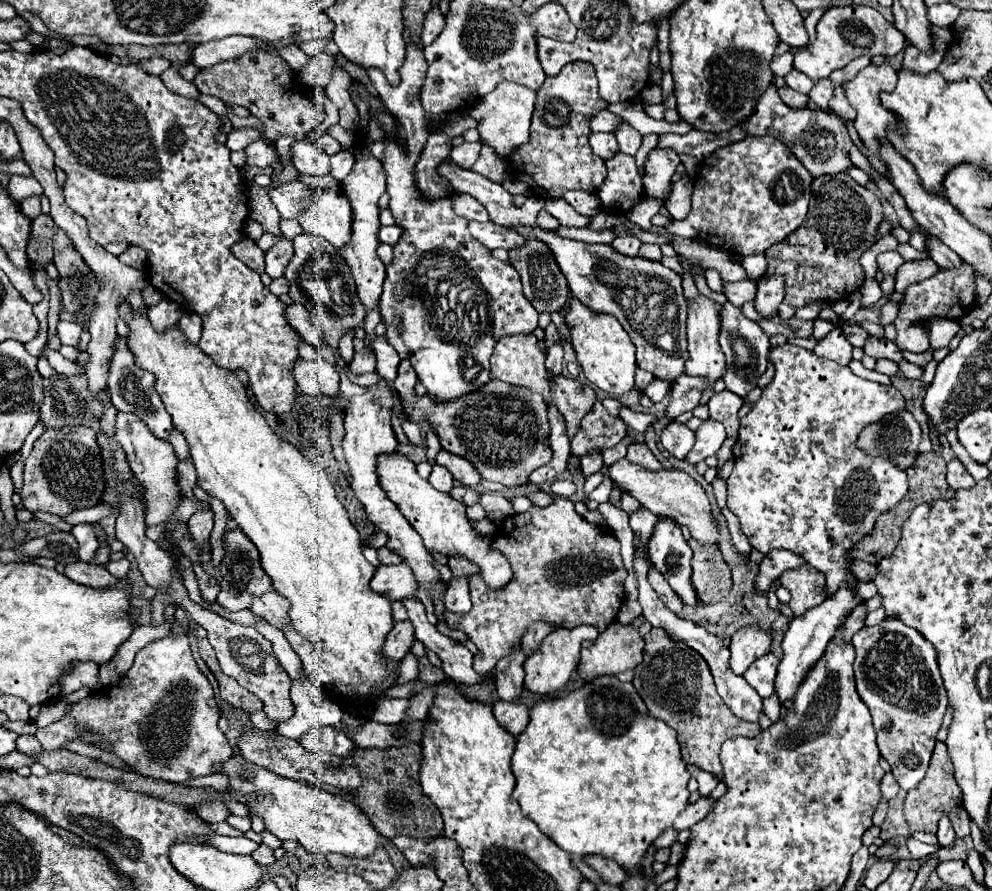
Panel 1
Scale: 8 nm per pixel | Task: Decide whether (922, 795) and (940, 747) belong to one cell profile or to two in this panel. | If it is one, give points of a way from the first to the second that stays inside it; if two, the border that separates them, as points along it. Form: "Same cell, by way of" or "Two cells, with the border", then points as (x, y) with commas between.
Same cell, by way of (938, 775)

